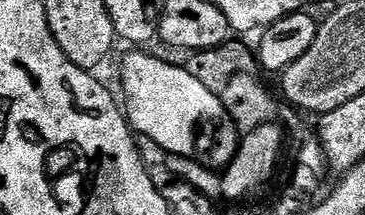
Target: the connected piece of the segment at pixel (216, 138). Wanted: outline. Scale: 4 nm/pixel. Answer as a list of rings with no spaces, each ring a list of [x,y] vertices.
[[[130,50],[122,60],[122,68],[120,64],[120,79],[124,115],[131,129],[139,137],[147,136],[156,147],[163,148],[163,153],[182,155],[213,170],[225,169],[238,153],[240,131],[222,105],[221,95],[208,90],[187,68],[169,65],[146,50]]]

